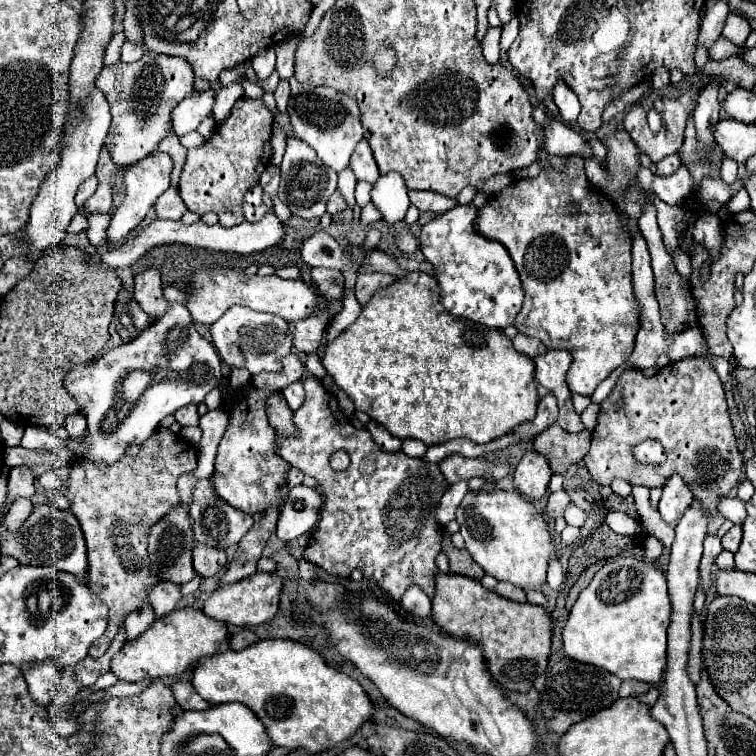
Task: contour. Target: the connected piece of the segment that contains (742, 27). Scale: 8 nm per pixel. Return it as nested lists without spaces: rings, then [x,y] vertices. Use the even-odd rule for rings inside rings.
[[[729,13],[727,21],[725,21],[725,31],[723,31],[725,39],[729,39],[731,43],[735,43],[735,45],[741,47],[745,43],[745,39],[747,39],[749,33],[751,33],[751,27],[749,27],[747,19],[743,15]]]

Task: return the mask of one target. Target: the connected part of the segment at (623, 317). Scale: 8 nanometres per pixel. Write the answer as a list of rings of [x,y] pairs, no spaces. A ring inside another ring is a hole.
[[[573,155],[573,157],[569,157],[567,167],[563,171],[543,169],[535,179],[517,179],[517,181],[513,181],[509,185],[509,189],[505,187],[497,195],[489,197],[487,205],[479,209],[479,217],[475,221],[475,227],[487,239],[495,239],[495,241],[503,243],[507,247],[511,259],[515,261],[515,267],[519,271],[519,277],[521,277],[521,283],[523,283],[523,291],[525,291],[523,307],[521,307],[521,311],[519,311],[519,315],[515,317],[515,323],[513,323],[517,327],[517,331],[541,339],[547,349],[567,349],[573,355],[573,365],[567,371],[569,391],[589,397],[595,391],[595,387],[603,379],[609,377],[609,373],[613,369],[617,369],[623,361],[629,359],[629,355],[633,351],[635,335],[637,335],[637,323],[639,323],[639,303],[637,303],[637,299],[633,295],[633,281],[631,281],[631,239],[627,239],[627,235],[623,235],[619,215],[617,215],[613,203],[609,201],[609,197],[603,197],[601,191],[593,191],[591,187],[587,189],[587,177],[585,177],[585,171],[583,171],[583,159],[579,155]]]

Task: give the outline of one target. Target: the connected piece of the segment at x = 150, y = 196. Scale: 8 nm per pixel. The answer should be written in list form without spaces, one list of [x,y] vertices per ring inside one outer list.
[[[153,151],[151,155],[147,155],[147,159],[135,163],[129,171],[125,171],[125,183],[127,183],[127,195],[125,201],[117,207],[117,211],[111,217],[111,223],[107,227],[107,241],[109,243],[119,243],[123,241],[123,237],[127,237],[141,221],[143,217],[149,213],[149,209],[153,207],[155,199],[169,187],[169,175],[173,169],[172,158],[164,152]]]

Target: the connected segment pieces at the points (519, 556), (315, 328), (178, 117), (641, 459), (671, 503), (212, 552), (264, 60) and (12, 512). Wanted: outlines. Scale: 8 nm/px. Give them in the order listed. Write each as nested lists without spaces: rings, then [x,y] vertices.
[[[467,491],[457,507],[455,519],[461,527],[459,533],[465,539],[465,549],[485,573],[497,577],[499,581],[509,581],[521,589],[541,587],[545,583],[549,559],[555,557],[555,545],[543,515],[523,495],[517,491]]]
[[[333,301],[331,309],[325,309],[323,313],[319,311],[315,315],[311,315],[309,319],[291,323],[289,329],[293,333],[295,349],[301,351],[301,353],[315,353],[315,351],[319,351],[319,347],[323,343],[323,337],[325,337],[325,329],[327,329],[331,317],[337,315],[339,311],[341,311],[341,303]]]
[[[209,89],[197,97],[183,99],[171,111],[171,131],[179,137],[195,131],[199,127],[199,123],[213,113],[211,111],[213,109],[213,95],[215,95],[215,91]]]
[[[645,439],[633,447],[633,457],[637,463],[645,465],[661,465],[665,461],[665,449],[657,439]]]
[[[679,475],[671,477],[665,485],[663,485],[663,497],[659,501],[659,513],[661,519],[667,525],[677,525],[679,519],[683,517],[683,511],[693,503],[693,493],[691,489],[687,489],[687,485],[683,483],[683,479]]]
[[[197,545],[193,549],[193,565],[199,577],[215,577],[219,571],[223,571],[227,559],[223,549],[215,549],[209,545]]]
[[[269,47],[269,49],[259,51],[259,53],[251,59],[251,63],[253,63],[253,69],[255,69],[257,77],[259,77],[259,79],[267,79],[267,77],[273,73],[273,69],[275,69],[275,49]]]
[[[17,499],[13,505],[11,505],[11,509],[9,509],[9,513],[7,513],[7,517],[5,517],[5,527],[9,529],[9,531],[19,531],[19,527],[21,527],[21,523],[31,515],[31,507],[33,507],[33,503],[31,503],[31,499]]]

